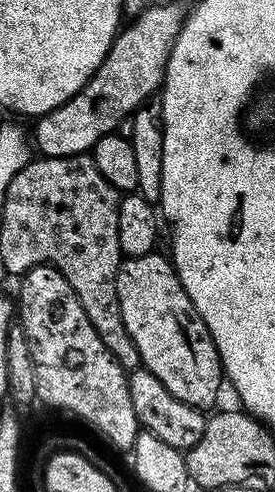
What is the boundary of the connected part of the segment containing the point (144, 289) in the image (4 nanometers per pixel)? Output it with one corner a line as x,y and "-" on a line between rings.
156,251
153,253
146,253
140,257
123,257
119,263
119,270
117,271
117,279
115,280
115,290
117,291
117,299
119,300
119,306
121,307
121,319
125,323
125,331
129,331
129,335
133,339
133,343
137,347
139,352
139,359
142,368
147,369
160,383
165,387
165,391
169,391
184,405
190,405
192,409
196,411
202,411
202,409
210,410
215,400
219,397
219,377
221,381
221,362
219,359
219,350
216,349
213,339
211,338
211,332
205,327
205,323
201,319
201,315
193,307
193,303
189,299
189,295
185,291
185,287
181,283
179,274
175,272
174,264
166,256
161,255
162,252

